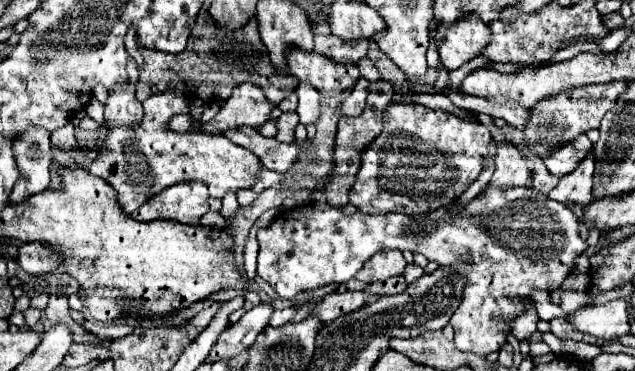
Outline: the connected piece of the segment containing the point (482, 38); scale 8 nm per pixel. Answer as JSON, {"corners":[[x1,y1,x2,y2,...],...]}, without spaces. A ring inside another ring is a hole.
{"corners":[[463,16,463,20,445,26,437,22,435,44,441,56,441,64,447,70,455,70,469,62,473,56,491,40,491,30,487,24,481,24,479,16]]}

